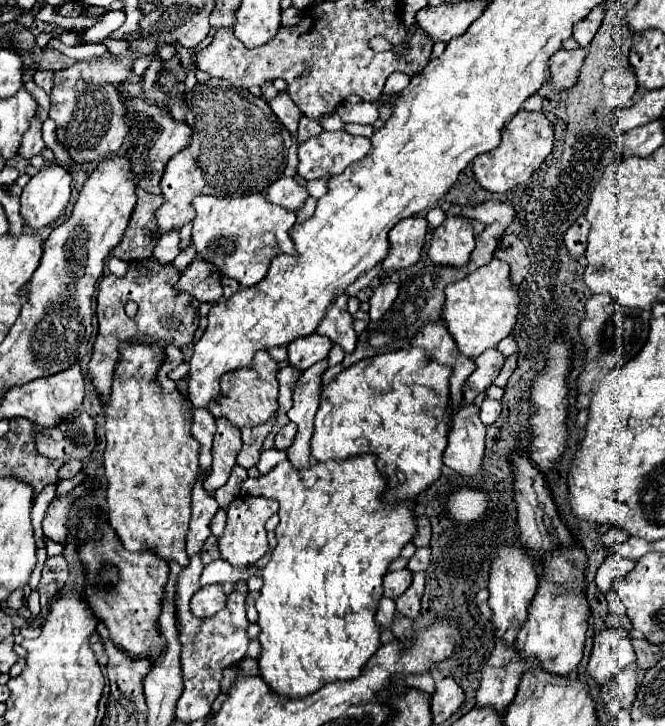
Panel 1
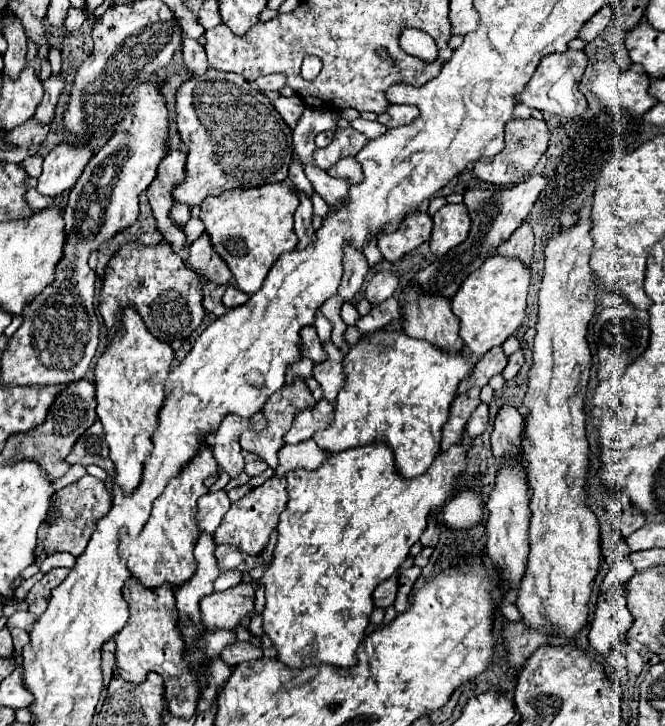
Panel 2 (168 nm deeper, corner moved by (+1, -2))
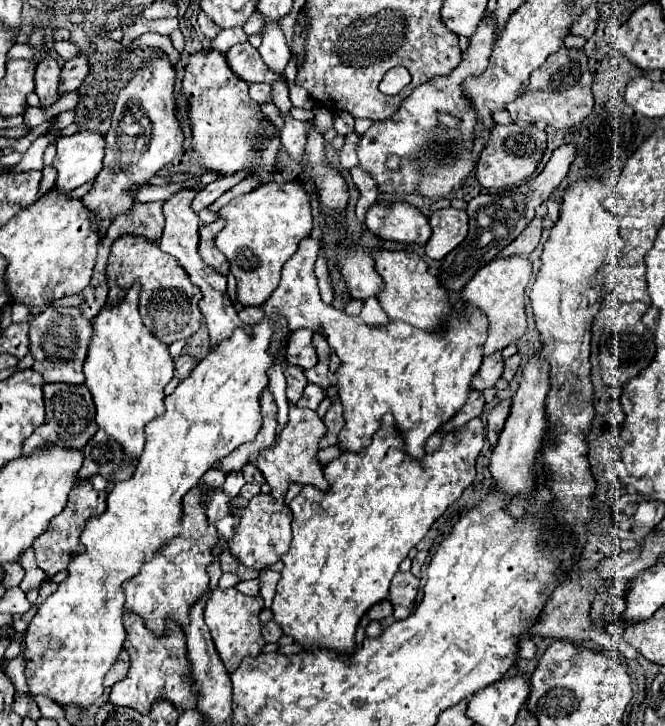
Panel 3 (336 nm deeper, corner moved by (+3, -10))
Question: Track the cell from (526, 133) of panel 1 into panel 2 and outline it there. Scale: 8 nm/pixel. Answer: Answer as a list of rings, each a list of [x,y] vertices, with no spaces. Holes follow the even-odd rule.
[[[512,119],[506,123],[506,145],[504,149],[494,155],[494,157],[486,157],[486,159],[478,159],[474,163],[474,175],[482,181],[494,183],[494,185],[514,185],[518,181],[522,181],[538,163],[538,159],[544,155],[546,147],[548,147],[548,139],[550,139],[550,131],[546,127],[546,123],[540,119]]]

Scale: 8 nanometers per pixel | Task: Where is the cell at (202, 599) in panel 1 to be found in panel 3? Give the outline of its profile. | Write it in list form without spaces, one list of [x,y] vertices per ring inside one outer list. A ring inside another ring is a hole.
[[[234,587],[216,589],[212,593],[212,597],[208,599],[208,603],[204,607],[204,619],[206,619],[206,625],[212,633],[216,651],[218,651],[220,659],[224,661],[228,673],[236,671],[244,657],[260,655],[260,649],[264,647],[264,641],[262,641],[262,635],[260,635],[260,625],[262,623],[258,619],[258,613],[260,613],[262,605],[264,603],[262,603],[260,595],[244,595],[244,593],[236,591]]]

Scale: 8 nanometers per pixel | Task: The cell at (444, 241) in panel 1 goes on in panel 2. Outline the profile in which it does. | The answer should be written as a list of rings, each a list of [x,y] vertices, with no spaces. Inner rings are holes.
[[[464,203],[458,205],[444,205],[434,215],[434,229],[430,237],[430,251],[434,255],[444,255],[458,243],[468,237],[470,231],[470,217]]]

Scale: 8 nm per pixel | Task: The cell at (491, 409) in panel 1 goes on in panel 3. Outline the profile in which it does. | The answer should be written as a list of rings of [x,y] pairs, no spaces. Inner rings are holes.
[[[386,417],[384,423],[386,423],[386,431],[384,431],[384,429],[378,429],[378,431],[374,433],[374,437],[372,437],[372,443],[370,443],[366,449],[362,449],[362,451],[358,451],[358,453],[342,453],[338,459],[330,461],[330,463],[324,467],[324,475],[328,477],[328,483],[330,483],[330,489],[328,489],[328,491],[320,491],[320,489],[316,489],[316,487],[312,487],[312,485],[304,485],[302,491],[300,491],[300,493],[292,499],[292,503],[290,503],[290,509],[292,509],[292,515],[294,515],[294,519],[292,519],[294,537],[292,537],[292,543],[290,543],[288,553],[282,555],[282,563],[284,563],[282,579],[278,581],[276,595],[274,595],[274,601],[272,601],[270,611],[272,611],[274,621],[280,625],[282,633],[284,633],[286,637],[292,637],[294,643],[304,645],[304,649],[310,649],[310,647],[316,645],[316,647],[320,647],[320,649],[334,651],[338,657],[348,657],[348,655],[354,651],[354,647],[356,647],[356,643],[354,643],[354,633],[356,633],[356,627],[358,627],[362,615],[364,615],[372,605],[376,605],[376,603],[380,603],[382,599],[388,597],[390,581],[392,581],[392,577],[396,575],[398,565],[408,557],[408,551],[410,551],[420,539],[424,539],[424,535],[428,533],[430,525],[448,509],[448,505],[452,505],[452,503],[462,495],[462,491],[464,491],[466,487],[472,485],[472,481],[474,481],[474,477],[476,477],[474,465],[476,465],[476,457],[478,457],[478,453],[482,451],[482,445],[484,445],[484,425],[482,425],[482,421],[480,421],[478,417],[472,419],[472,421],[468,421],[464,427],[460,427],[460,431],[450,431],[450,433],[436,431],[436,433],[428,439],[428,443],[426,443],[426,447],[424,447],[424,449],[426,449],[426,455],[424,455],[422,461],[416,461],[416,459],[412,459],[412,457],[408,457],[408,455],[404,453],[402,439],[400,439],[400,435],[396,433],[396,429],[392,427],[392,417]]]

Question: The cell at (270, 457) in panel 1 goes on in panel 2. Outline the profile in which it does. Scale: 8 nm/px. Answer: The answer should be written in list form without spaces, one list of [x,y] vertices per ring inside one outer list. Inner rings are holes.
[[[310,439],[310,441],[302,441],[298,445],[284,445],[278,451],[278,459],[280,459],[280,465],[276,469],[276,475],[286,475],[288,471],[292,471],[298,465],[306,467],[306,471],[314,471],[318,467],[318,463],[322,463],[326,459],[326,453],[316,447],[314,439]]]

